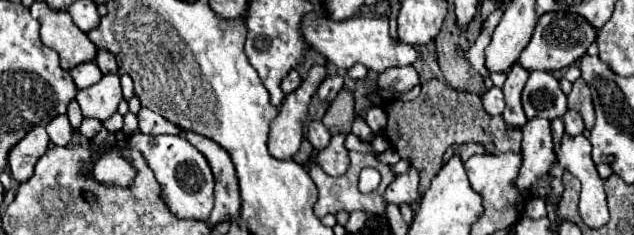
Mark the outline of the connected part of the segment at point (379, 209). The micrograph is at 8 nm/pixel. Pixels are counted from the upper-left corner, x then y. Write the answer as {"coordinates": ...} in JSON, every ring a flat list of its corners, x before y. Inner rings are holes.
{"coordinates":[[316,151,310,155,310,165,308,165,308,173,310,173,310,177,312,177,312,181,316,183,316,187,318,187,318,201,316,201,316,205,314,205,314,213,322,219,324,215,328,215,328,213,338,213,338,211,348,211,348,213,352,213,352,211,368,211,368,213,372,213,372,215,384,215,386,213,386,199,384,199,384,191,386,191,386,187,396,179,396,173,392,171,392,167,390,165,382,165,382,163,378,163,378,161,374,161,374,157,372,155,364,155,364,153,356,153,356,151,352,151,350,153,350,167,348,167,348,171,344,173,344,175,340,175,340,177,330,177,330,175,326,175,324,171,320,171,320,165,316,163],[364,167,376,167,378,171,380,171,380,175,382,175,382,181,380,181,380,187,376,189,376,191,372,191,372,193,360,193,360,189,358,189,358,175,360,175,360,171,364,169]]}

